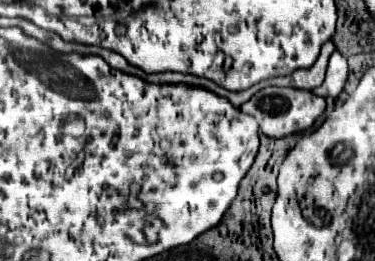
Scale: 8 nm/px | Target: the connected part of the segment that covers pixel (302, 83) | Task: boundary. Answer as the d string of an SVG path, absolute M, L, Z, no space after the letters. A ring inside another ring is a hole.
M327 41L323 47L321 47L321 55L319 59L315 61L313 67L309 69L297 69L293 75L291 75L291 85L297 87L297 89L315 89L317 85L323 83L325 79L325 69L327 69L327 61L329 61L329 55L335 51L335 45L333 41Z

